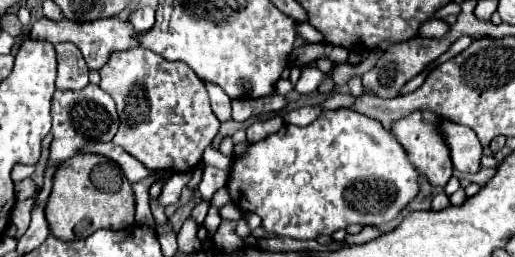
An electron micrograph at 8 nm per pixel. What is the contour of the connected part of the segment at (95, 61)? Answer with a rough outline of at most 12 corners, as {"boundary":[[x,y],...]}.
{"boundary":[[42,17],[30,39],[78,45],[90,69],[114,51],[136,47],[128,21],[52,21]]}

